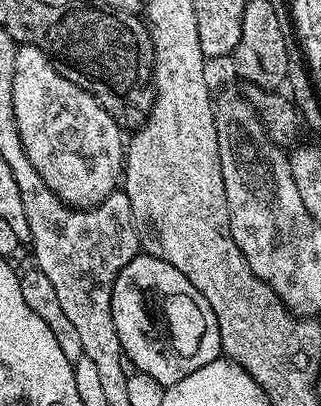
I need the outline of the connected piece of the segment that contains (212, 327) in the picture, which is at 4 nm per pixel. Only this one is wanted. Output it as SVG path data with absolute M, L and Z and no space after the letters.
M138 254L122 266L122 274L118 274L112 291L112 313L114 330L118 330L118 342L127 363L137 372L150 374L154 382L165 386L177 384L186 378L186 374L194 374L194 370L202 370L202 366L221 359L218 318L214 310L210 310L210 302L198 294L182 270L174 270L174 266L170 266L170 262L162 262L162 258Z

